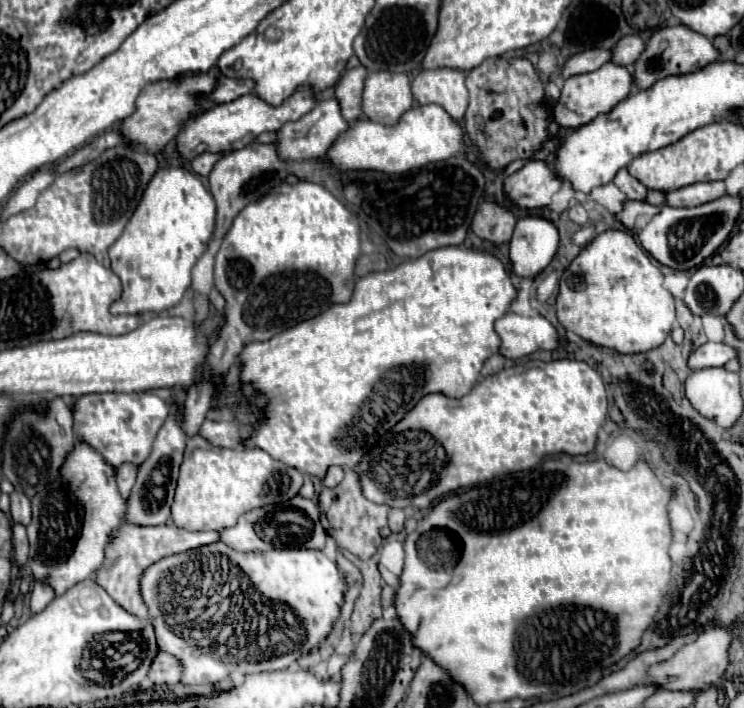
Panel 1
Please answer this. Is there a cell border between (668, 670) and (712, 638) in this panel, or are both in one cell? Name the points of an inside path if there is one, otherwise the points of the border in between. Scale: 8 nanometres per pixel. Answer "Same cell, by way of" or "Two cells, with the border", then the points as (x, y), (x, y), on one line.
Same cell, by way of (690, 655)

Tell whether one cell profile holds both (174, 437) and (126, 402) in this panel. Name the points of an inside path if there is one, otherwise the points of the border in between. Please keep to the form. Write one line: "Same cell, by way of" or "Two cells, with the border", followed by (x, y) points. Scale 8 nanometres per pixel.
Two cells, with the border (138, 466), (143, 464), (143, 461), (146, 461), (149, 453), (151, 453), (155, 437), (168, 419), (170, 405)

